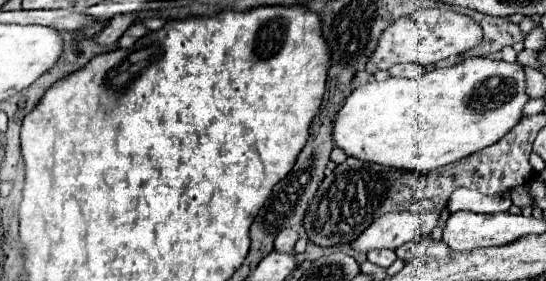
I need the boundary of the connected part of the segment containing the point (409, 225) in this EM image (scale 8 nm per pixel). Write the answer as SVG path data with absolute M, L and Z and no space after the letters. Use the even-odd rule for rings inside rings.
M390 212L386 216L380 216L372 222L368 230L364 230L356 242L352 242L352 248L358 252L370 252L370 250L382 250L390 248L396 250L398 246L410 242L416 238L418 232L418 216L412 212Z

